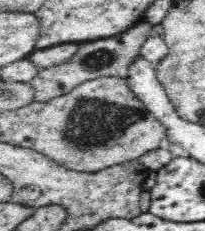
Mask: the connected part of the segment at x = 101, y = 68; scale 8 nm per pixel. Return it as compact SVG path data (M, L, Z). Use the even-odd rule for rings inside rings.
M142 20L133 24L129 30L115 36L82 43L79 50L68 61L41 70L41 74L31 80L30 85L34 88L34 100L41 103L49 102L71 92L79 84L101 76L127 78L131 64L142 56L143 43L153 35L153 25Z

